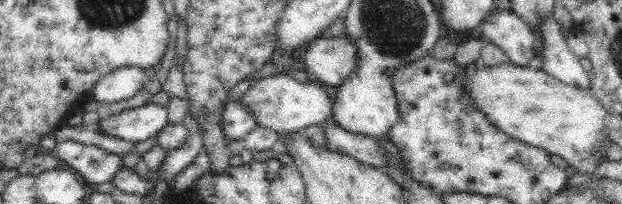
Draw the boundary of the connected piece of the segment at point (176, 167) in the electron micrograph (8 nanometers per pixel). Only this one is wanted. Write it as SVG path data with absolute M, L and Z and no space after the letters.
M187 114L183 124L189 131L186 143L182 147L166 150L166 157L164 157L162 165L158 167L158 173L168 183L172 183L178 173L184 171L188 165L191 165L202 150L202 132L200 132L198 120Z

